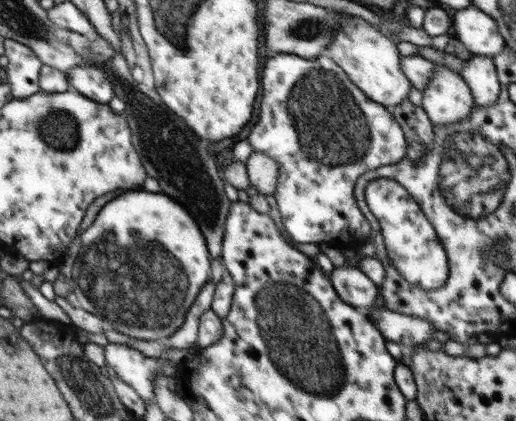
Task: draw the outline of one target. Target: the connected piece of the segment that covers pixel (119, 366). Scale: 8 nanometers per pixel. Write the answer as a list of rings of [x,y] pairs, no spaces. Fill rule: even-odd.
[[[110,342],[103,346],[103,349],[106,365],[113,369],[117,378],[129,385],[131,389],[135,389],[145,403],[155,394],[153,374],[162,371],[171,376],[175,373],[175,368],[167,368],[159,364],[162,358],[147,357],[127,344]]]

